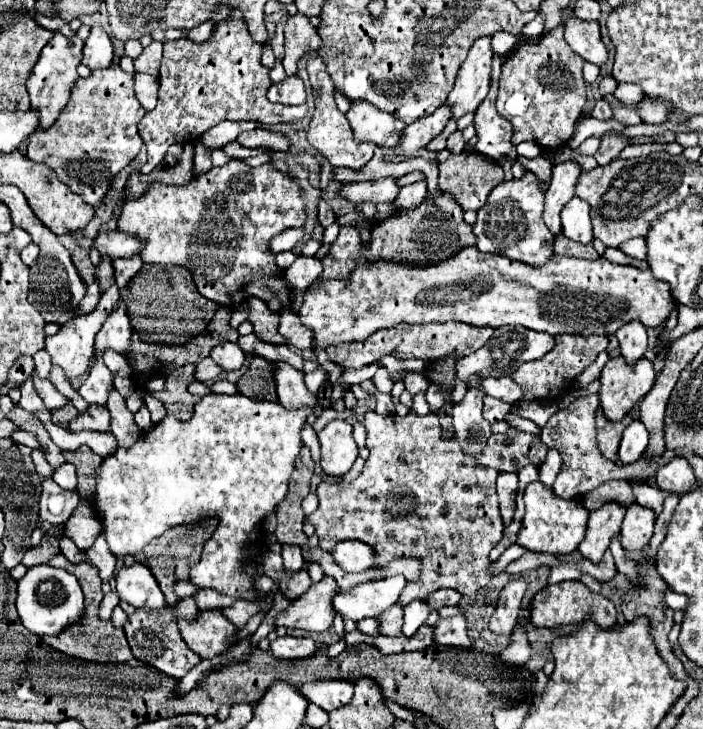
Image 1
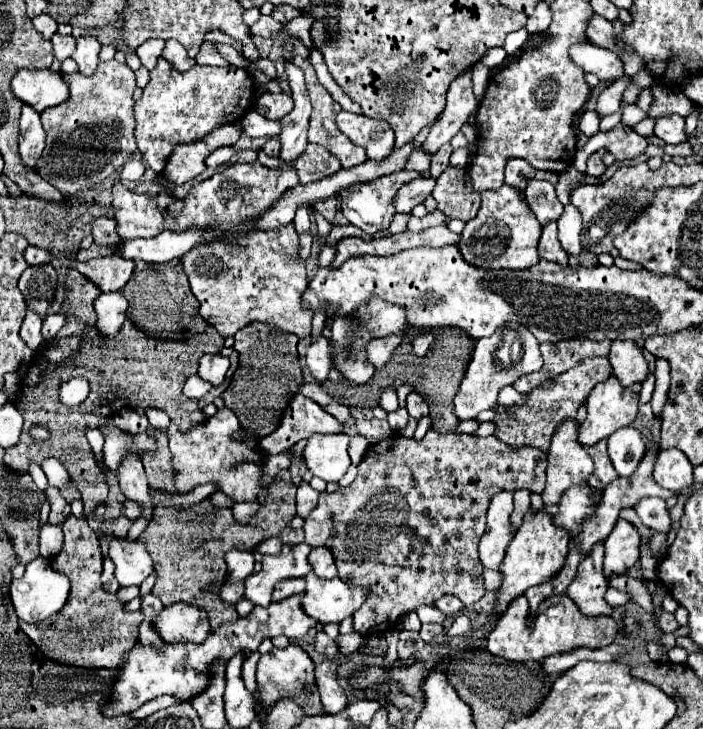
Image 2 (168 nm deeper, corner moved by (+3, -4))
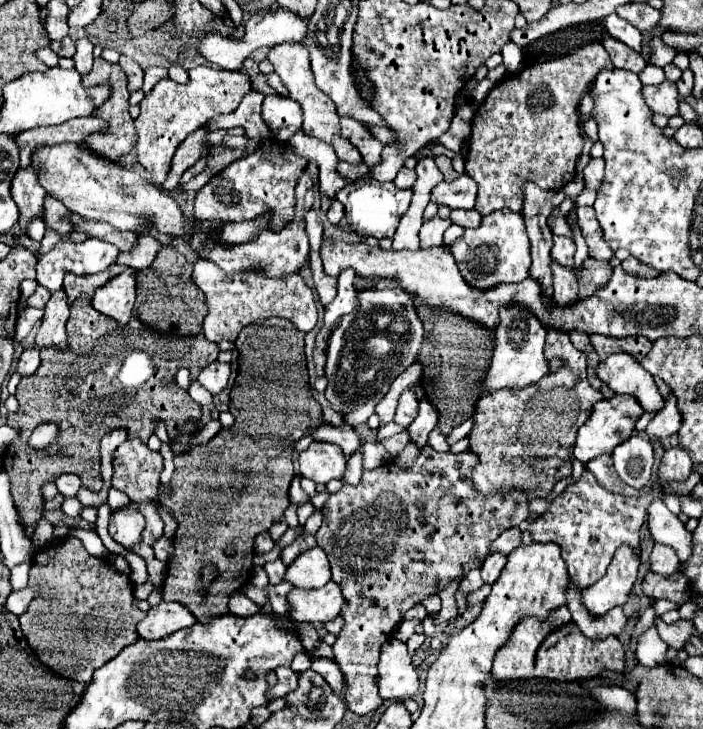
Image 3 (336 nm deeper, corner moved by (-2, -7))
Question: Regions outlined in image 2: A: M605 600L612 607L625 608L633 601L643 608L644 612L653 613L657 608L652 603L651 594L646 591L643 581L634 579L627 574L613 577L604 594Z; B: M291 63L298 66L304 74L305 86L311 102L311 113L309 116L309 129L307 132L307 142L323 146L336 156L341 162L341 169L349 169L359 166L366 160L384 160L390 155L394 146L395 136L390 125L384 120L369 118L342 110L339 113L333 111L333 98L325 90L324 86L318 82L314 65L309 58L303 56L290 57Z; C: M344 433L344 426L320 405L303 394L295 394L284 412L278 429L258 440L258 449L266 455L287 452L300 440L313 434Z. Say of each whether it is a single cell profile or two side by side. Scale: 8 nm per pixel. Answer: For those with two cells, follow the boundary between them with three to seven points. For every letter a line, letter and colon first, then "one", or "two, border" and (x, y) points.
A: two, border (609, 586), (611, 585), (618, 590), (625, 591), (631, 600)
B: two, border (336, 113), (335, 125), (364, 150), (368, 159)
C: one

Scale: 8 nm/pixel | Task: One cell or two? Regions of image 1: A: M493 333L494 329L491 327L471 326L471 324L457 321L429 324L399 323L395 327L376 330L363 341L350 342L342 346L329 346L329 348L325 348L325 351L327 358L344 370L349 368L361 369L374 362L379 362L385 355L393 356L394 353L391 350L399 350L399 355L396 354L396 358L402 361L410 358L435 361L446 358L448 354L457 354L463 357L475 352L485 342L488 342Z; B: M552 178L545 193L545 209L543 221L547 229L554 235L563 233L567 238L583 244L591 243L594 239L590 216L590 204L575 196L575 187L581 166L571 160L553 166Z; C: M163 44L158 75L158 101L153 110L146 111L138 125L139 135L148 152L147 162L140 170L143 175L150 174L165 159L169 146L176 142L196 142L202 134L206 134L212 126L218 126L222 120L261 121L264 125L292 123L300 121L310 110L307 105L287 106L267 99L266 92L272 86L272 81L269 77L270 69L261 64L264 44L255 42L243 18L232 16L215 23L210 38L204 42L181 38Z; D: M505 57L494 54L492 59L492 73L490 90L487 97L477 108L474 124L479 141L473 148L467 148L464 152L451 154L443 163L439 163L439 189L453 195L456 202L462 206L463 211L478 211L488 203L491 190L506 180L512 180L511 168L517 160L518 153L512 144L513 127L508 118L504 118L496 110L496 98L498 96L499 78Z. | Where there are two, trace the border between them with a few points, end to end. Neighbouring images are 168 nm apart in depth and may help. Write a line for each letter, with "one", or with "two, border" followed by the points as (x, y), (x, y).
A: one
B: two, border (575, 196), (560, 210), (559, 219), (562, 232)
C: one
D: two, border (473, 150), (496, 161), (502, 167), (504, 178)

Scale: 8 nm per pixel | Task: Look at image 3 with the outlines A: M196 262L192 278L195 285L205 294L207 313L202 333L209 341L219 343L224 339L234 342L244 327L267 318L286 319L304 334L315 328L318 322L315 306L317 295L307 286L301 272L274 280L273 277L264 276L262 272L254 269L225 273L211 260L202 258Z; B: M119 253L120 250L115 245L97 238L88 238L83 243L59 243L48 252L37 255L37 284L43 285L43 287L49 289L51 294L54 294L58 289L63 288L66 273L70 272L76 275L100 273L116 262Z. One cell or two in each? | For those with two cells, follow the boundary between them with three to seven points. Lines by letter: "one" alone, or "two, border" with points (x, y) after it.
A: one
B: one

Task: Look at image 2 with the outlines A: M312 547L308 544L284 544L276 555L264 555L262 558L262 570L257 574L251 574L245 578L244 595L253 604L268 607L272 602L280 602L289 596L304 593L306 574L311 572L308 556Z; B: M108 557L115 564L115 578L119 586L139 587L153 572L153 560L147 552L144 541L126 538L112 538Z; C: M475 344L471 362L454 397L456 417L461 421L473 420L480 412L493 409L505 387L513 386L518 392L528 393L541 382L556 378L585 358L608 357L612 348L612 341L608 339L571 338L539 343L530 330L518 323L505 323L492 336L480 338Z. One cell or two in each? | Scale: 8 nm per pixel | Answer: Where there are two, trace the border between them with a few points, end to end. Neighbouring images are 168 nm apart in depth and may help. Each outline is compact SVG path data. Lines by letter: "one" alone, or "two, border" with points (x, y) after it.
A: two, border (303, 577), (285, 578), (278, 582), (272, 589), (270, 599), (272, 601)
B: one
C: two, border (539, 343), (542, 354), (541, 367), (521, 376), (513, 385)

